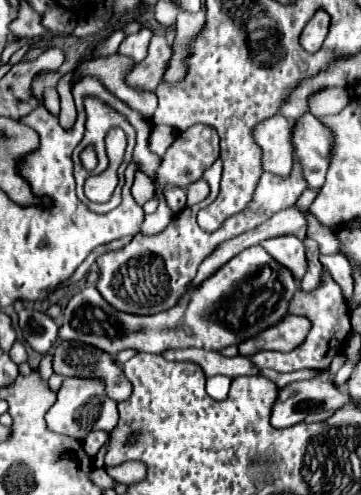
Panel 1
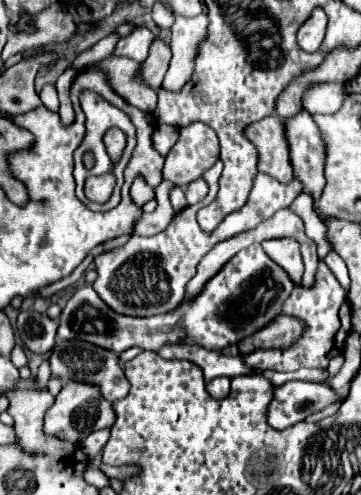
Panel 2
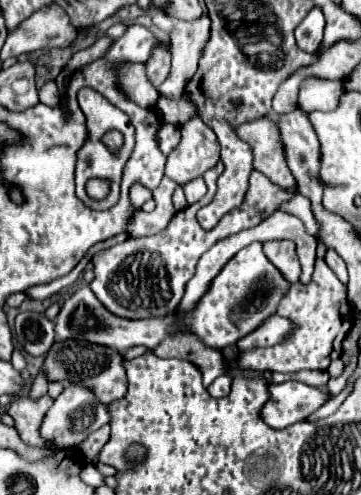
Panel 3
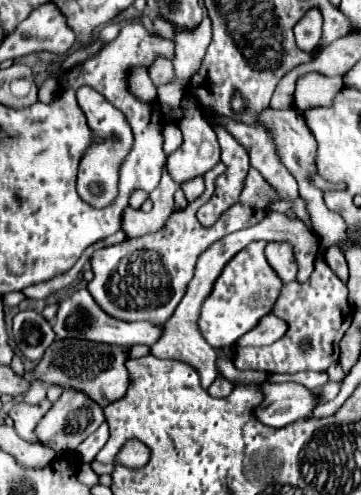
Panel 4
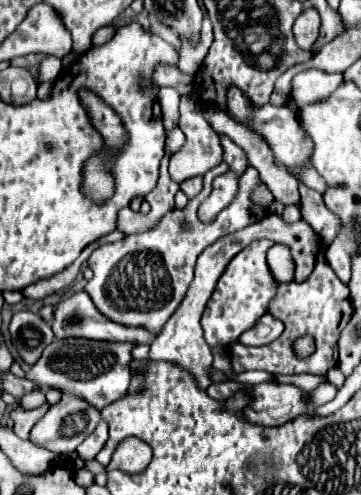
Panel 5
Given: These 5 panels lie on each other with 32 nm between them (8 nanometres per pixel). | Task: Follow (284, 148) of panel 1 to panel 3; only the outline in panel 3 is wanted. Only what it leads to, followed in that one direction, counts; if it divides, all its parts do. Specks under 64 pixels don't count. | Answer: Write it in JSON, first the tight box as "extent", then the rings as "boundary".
{"extent":[236,118,296,194],"boundary":[[[260,118],[248,124],[236,126],[236,134],[252,148],[254,168],[264,176],[268,176],[276,186],[296,194],[296,180],[284,162],[276,124],[272,120]]]}

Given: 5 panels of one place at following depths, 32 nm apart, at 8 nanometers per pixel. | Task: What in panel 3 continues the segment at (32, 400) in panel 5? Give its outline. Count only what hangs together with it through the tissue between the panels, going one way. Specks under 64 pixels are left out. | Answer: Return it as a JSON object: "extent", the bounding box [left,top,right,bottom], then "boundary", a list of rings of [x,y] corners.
{"extent":[28,372,48,398],"boundary":[[[40,372],[40,374],[32,380],[32,386],[30,386],[28,394],[30,394],[32,398],[36,398],[36,396],[44,396],[46,390],[48,390],[48,380],[46,380],[44,372]]]}

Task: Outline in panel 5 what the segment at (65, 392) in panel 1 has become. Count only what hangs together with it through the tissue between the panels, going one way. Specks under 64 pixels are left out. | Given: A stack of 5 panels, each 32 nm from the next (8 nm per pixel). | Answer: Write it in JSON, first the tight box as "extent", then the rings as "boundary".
{"extent":[30,396,102,456],"boundary":[[[62,396],[62,400],[56,406],[50,406],[50,410],[34,424],[30,442],[60,456],[60,454],[76,450],[78,444],[82,444],[82,440],[96,428],[100,420],[102,420],[100,412],[92,408],[90,404],[86,404],[84,400],[74,398],[74,396]]]}

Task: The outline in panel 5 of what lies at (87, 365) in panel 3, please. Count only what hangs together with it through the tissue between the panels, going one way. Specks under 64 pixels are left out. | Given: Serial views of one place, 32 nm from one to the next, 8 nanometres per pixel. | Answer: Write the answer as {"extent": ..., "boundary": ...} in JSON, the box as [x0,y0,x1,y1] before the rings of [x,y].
{"extent":[26,338,132,410],"boundary":[[[66,338],[54,340],[44,352],[42,358],[26,372],[26,378],[44,388],[60,390],[62,394],[72,394],[76,398],[94,404],[96,410],[120,400],[126,396],[132,376],[132,348],[128,342],[100,342],[86,338]]]}

